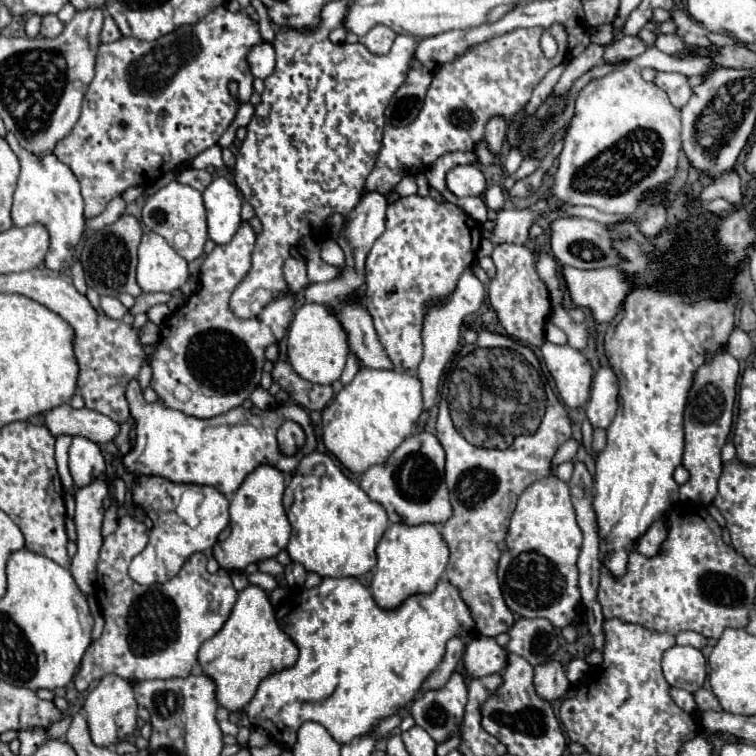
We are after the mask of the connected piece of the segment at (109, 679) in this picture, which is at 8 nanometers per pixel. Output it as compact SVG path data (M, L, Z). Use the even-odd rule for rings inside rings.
M108 674L100 680L100 684L88 694L84 710L86 710L90 734L92 734L96 746L114 746L116 742L124 740L126 736L130 736L136 730L138 704L136 704L132 686L128 680L124 680L116 674Z

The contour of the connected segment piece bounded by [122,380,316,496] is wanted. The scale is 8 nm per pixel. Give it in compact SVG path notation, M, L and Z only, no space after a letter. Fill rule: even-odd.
M132 380L126 388L126 400L130 404L130 416L136 424L136 442L130 452L122 456L122 466L126 472L136 476L162 476L170 482L178 484L198 484L198 486L214 486L224 496L234 494L246 474L260 466L262 462L278 466L278 470L294 474L298 462L304 454L316 448L314 428L310 426L308 414L294 402L278 404L274 410L252 412L244 406L230 410L228 414L214 416L210 420L192 418L180 410L168 408L162 400L148 404L142 396L142 388L138 380ZM292 420L304 428L306 444L294 456L284 456L278 448L276 432L282 422Z

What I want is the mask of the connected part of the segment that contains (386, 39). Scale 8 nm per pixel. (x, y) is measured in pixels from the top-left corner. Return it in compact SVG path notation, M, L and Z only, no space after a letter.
M374 26L364 38L362 44L372 52L372 54L386 54L396 38L396 32L390 30L388 26Z

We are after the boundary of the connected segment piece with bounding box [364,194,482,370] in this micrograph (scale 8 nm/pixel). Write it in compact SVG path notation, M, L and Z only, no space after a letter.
M412 194L408 198L398 198L388 204L386 210L386 230L374 242L366 258L366 298L364 306L368 308L378 338L396 368L416 370L422 360L422 318L424 304L434 296L446 296L454 290L462 270L472 264L476 250L480 246L480 222L472 220L464 210L450 202L438 202L432 196Z

